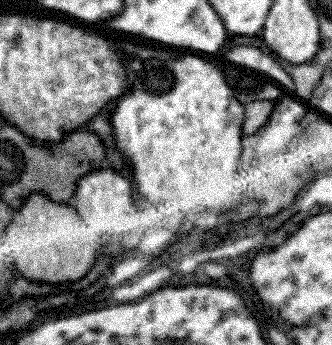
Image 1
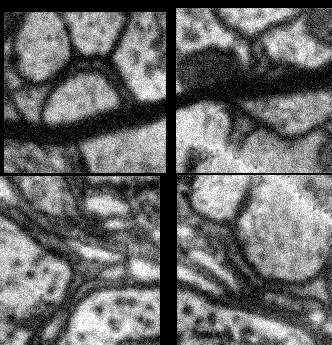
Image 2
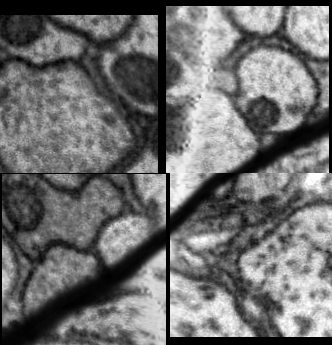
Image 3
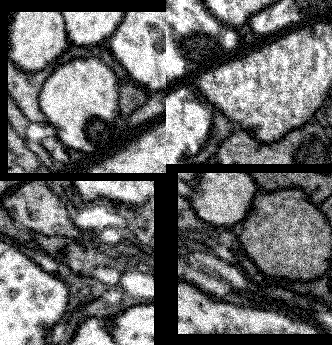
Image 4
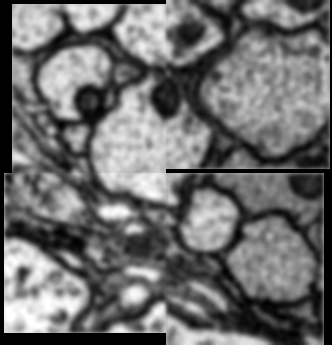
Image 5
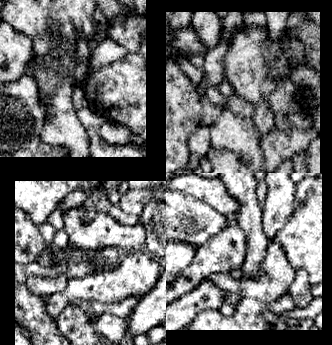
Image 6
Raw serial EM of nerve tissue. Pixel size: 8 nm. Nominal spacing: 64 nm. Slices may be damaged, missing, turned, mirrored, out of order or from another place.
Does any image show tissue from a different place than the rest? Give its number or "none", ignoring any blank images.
6

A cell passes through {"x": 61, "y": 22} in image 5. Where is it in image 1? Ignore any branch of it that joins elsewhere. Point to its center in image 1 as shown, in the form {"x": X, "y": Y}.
{"x": 291, "y": 31}

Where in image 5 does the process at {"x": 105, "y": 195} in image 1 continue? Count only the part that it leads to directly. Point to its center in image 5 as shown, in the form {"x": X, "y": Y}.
{"x": 209, "y": 225}

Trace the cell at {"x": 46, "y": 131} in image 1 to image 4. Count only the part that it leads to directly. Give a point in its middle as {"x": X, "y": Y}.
{"x": 271, "y": 69}

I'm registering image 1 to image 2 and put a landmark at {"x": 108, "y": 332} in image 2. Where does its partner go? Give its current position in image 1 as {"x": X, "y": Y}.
{"x": 214, "y": 335}

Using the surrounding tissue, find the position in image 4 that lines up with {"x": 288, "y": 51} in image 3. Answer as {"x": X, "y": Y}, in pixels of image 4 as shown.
{"x": 64, "y": 61}

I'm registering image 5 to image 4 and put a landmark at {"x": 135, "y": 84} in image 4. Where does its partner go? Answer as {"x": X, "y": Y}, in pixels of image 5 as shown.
{"x": 131, "y": 61}

